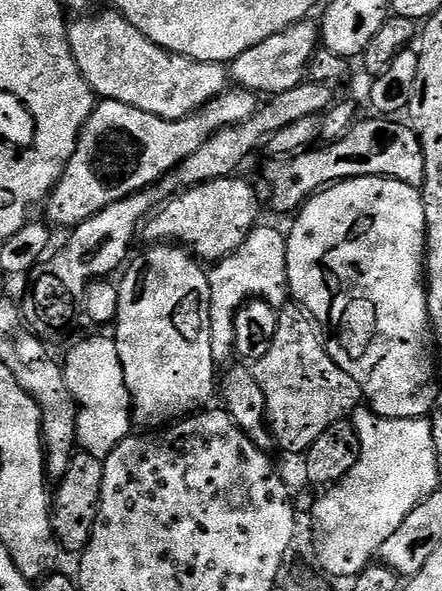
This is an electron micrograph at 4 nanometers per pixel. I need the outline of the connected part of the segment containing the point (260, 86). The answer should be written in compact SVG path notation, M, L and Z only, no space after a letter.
M310 23L294 24L280 34L272 34L272 38L264 38L264 42L252 46L252 50L244 50L244 54L232 62L233 83L255 94L277 94L303 83L308 62L320 44L319 25Z

